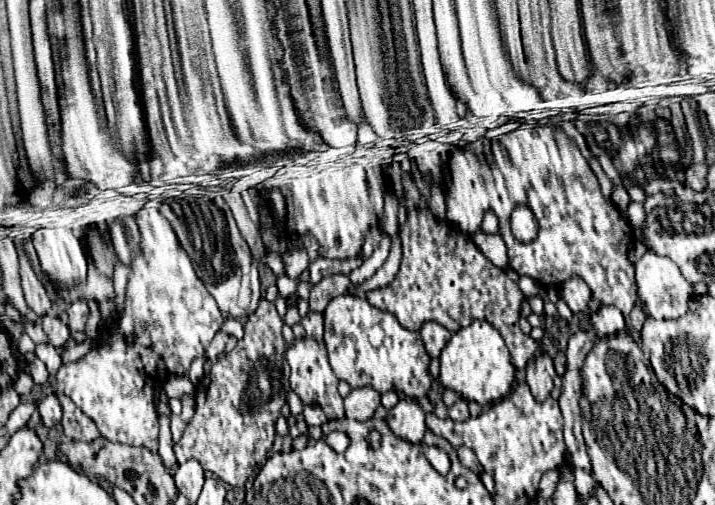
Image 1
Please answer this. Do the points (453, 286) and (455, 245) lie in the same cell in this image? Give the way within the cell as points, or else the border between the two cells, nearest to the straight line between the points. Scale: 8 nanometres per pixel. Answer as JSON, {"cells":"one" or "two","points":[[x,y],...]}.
{"cells":"one","points":[[447,289]]}

